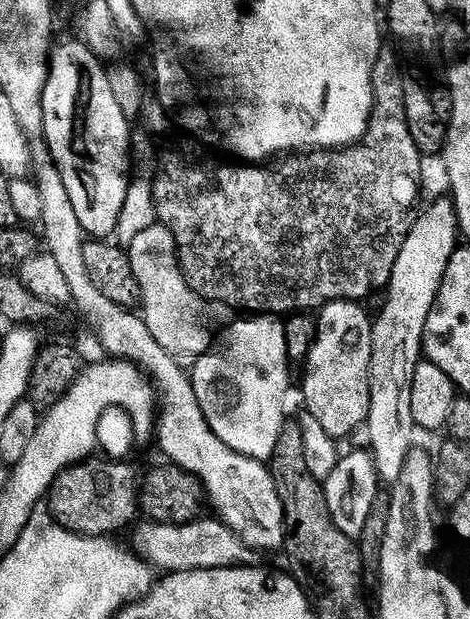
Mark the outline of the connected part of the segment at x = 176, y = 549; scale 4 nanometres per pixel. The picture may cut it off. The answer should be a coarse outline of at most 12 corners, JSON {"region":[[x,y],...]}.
{"region":[[143,521],[132,548],[162,572],[254,562],[223,521]]}

